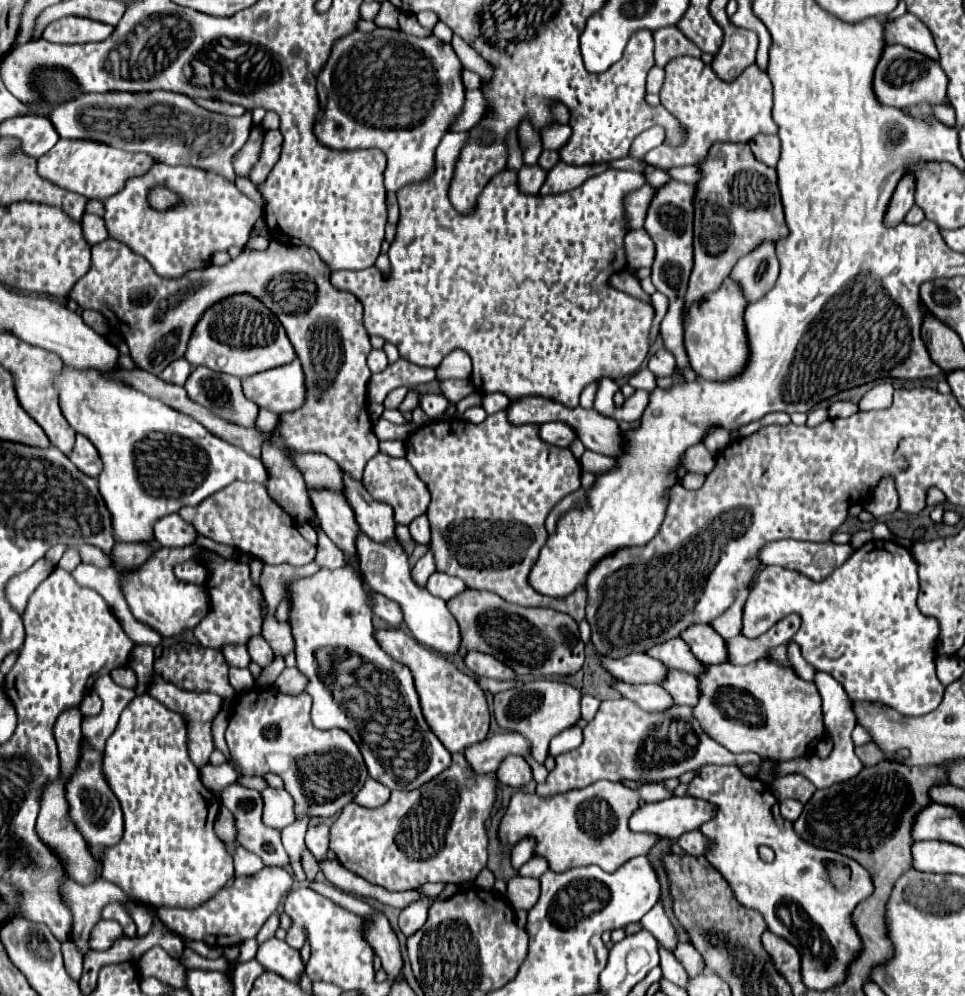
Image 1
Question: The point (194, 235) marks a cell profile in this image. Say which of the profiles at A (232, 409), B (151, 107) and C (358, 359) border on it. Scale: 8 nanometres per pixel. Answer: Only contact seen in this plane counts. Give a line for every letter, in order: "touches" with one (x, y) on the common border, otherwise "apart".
A: apart
B: touches (197, 168)
C: touches (151, 264)

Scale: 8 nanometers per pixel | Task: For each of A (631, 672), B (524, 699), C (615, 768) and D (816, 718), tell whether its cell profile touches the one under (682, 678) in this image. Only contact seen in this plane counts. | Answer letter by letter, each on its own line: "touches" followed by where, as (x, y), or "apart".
A: touches (665, 677)
B: apart
C: touches (685, 704)
D: touches (699, 692)

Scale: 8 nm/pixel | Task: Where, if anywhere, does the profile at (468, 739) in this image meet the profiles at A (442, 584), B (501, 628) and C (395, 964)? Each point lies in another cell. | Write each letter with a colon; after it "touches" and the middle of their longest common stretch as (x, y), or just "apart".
A: apart
B: apart
C: apart

